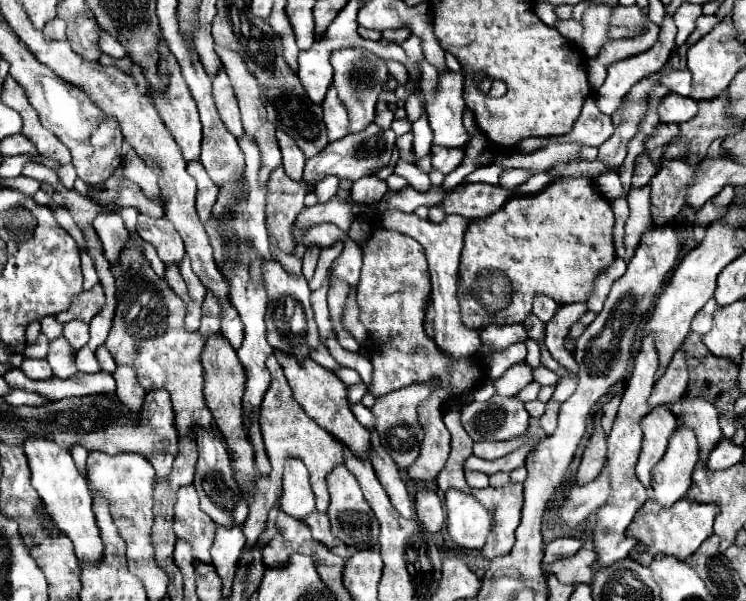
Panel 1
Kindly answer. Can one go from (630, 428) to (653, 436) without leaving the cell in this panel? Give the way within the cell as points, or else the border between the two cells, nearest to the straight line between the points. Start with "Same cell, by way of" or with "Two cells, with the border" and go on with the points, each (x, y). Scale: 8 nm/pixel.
Two cells, with the border (650, 491), (638, 481), (635, 466), (639, 459), (643, 441), (640, 421), (653, 408)

